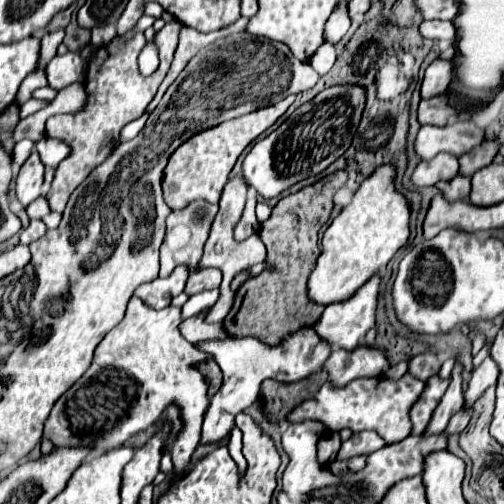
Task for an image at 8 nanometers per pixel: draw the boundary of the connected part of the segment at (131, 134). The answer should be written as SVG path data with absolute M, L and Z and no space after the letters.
M144 113L140 118L128 123L120 133L118 144L124 142L124 140L130 140L137 136L145 127L148 117L149 114Z

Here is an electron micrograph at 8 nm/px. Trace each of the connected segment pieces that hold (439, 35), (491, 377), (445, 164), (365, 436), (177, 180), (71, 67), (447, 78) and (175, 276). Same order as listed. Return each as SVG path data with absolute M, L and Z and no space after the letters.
M422 21L420 33L426 39L454 39L454 23L452 21Z
M486 357L482 361L482 365L472 373L470 385L464 393L464 407L470 409L474 405L474 401L492 385L496 385L496 377L498 377L498 367L494 365L492 357Z
M440 153L430 161L420 161L410 181L414 187L432 187L440 179L450 181L458 175L458 159L448 153Z
M360 431L360 433L354 433L348 441L342 443L338 459L350 459L350 457L358 457L358 455L370 455L370 453L382 449L384 445L386 445L386 441L378 433Z
M294 95L282 99L276 105L262 107L258 111L252 111L248 115L230 119L226 123L220 123L212 129L200 131L192 135L188 141L184 141L168 159L168 165L164 169L164 179L162 179L162 189L164 189L164 199L170 209L182 209L188 203L196 199L204 199L208 203L218 203L220 193L228 181L228 175L240 157L240 153L258 137L262 135L268 127L274 125L274 121L294 103Z
M68 51L61 56L56 55L51 60L46 74L49 86L59 91L74 82L84 81L86 65L79 53Z
M440 59L432 61L430 67L426 69L420 97L428 99L428 97L438 97L440 93L446 93L450 81L452 81L452 61L440 61Z
M178 267L166 279L154 279L154 281L150 281L146 285L140 285L134 295L140 297L152 309L164 309L164 307L170 305L170 301L178 293L184 291L186 277L188 277L188 269L186 267Z

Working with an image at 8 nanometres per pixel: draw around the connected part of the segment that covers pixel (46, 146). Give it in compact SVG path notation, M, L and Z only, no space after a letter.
M44 137L42 141L36 143L36 149L40 153L40 159L44 165L48 167L58 167L58 163L64 159L64 155L68 155L68 147L64 147L62 141L52 139L52 137Z

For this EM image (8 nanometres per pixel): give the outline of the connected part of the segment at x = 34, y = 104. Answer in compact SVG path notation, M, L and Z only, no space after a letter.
M30 99L30 101L26 101L26 103L20 107L22 119L24 119L24 117L28 117L28 115L32 115L32 113L36 113L38 109L46 107L48 103L50 103L50 101L44 101L44 99Z

